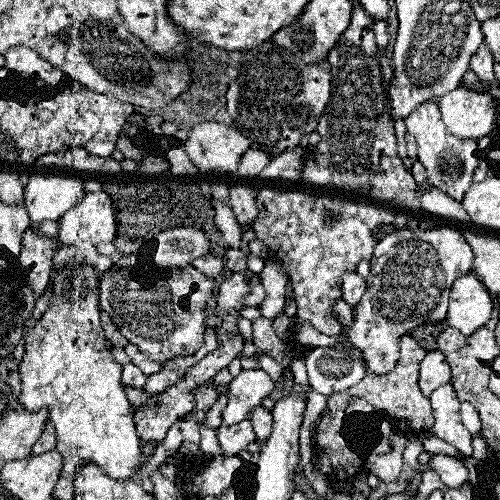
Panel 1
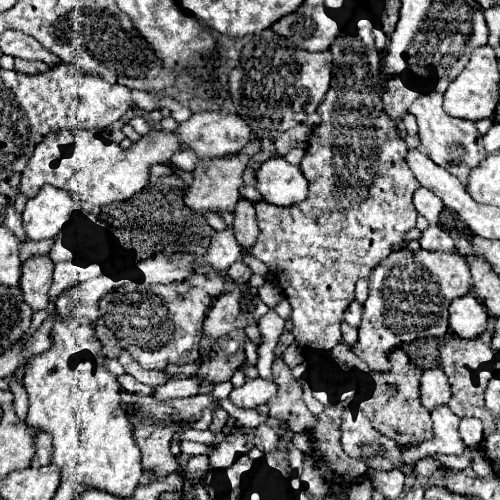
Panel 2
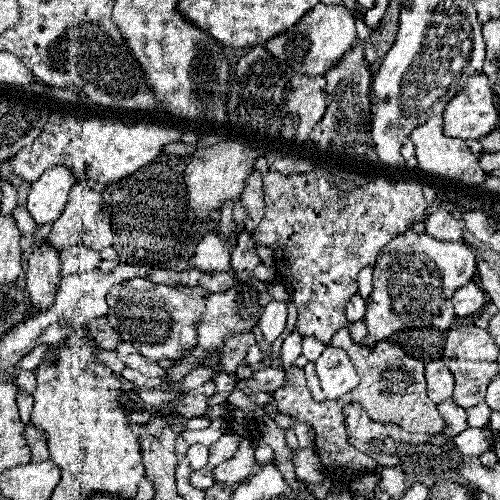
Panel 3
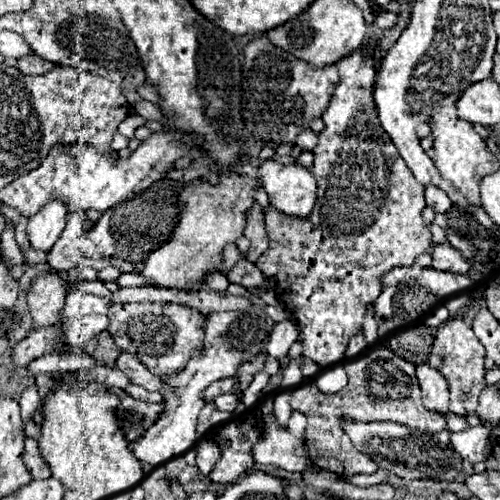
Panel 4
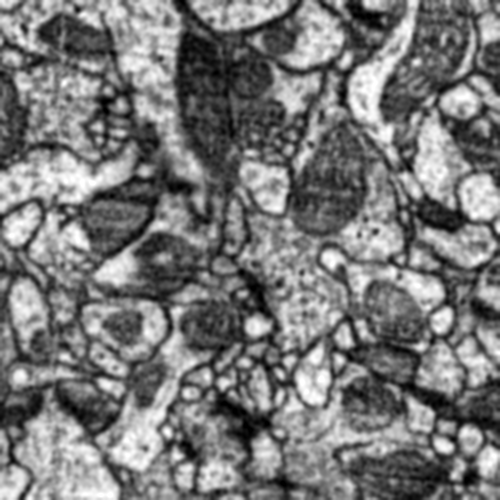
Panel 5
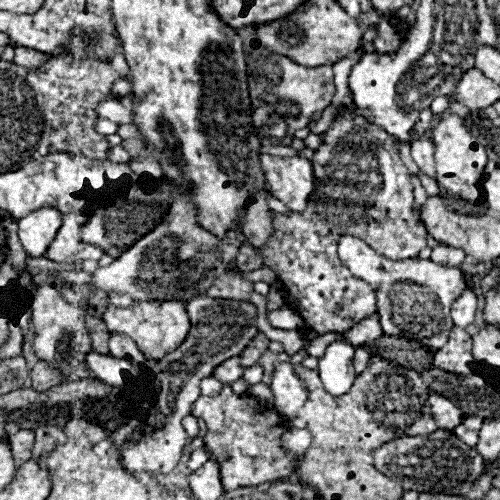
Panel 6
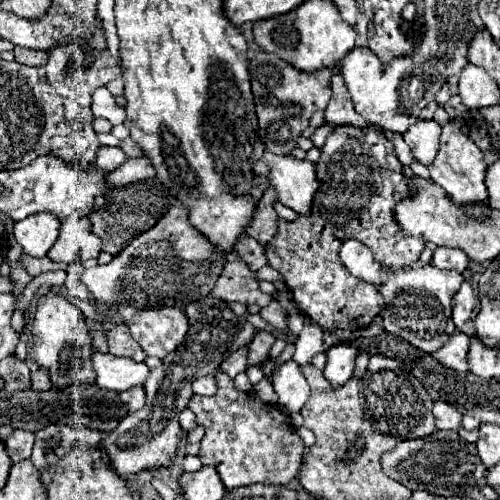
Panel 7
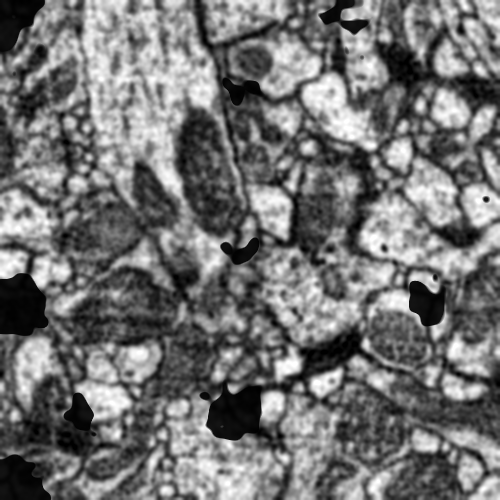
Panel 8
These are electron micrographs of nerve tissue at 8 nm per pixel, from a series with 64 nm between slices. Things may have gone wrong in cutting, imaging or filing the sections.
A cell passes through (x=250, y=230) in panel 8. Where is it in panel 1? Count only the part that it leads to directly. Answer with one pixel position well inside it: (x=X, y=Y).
(x=243, y=200)

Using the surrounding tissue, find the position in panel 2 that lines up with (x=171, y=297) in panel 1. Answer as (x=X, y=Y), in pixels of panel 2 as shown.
(x=170, y=310)

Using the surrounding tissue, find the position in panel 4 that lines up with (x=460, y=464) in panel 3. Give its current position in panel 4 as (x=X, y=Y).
(x=452, y=468)

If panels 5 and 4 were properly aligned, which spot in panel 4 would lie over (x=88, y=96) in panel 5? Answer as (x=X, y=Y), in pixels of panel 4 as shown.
(x=107, y=99)

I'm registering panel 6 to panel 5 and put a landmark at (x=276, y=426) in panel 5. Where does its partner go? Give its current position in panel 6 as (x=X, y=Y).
(x=300, y=420)

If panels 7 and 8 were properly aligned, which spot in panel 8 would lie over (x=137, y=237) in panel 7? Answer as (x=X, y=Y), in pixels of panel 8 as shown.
(x=112, y=263)

